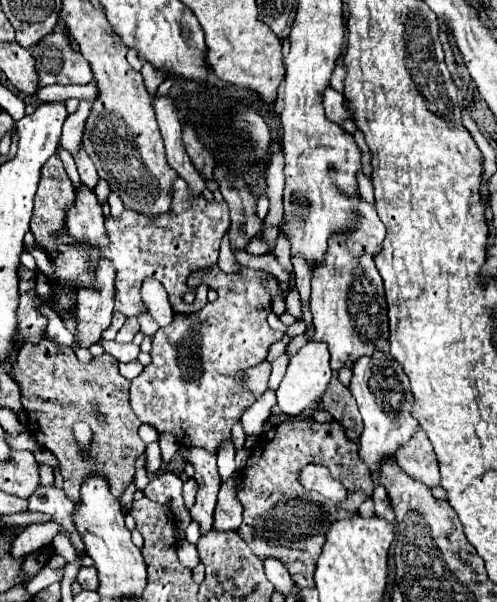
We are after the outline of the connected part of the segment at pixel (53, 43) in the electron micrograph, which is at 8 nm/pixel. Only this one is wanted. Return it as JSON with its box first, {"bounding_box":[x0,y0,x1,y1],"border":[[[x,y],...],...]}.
{"bounding_box":[29,27,95,87],"border":[[[59,27],[53,33],[45,35],[41,43],[33,45],[29,53],[33,53],[37,61],[37,75],[41,87],[53,83],[87,85],[95,79],[85,57],[81,57],[67,33]]]}

